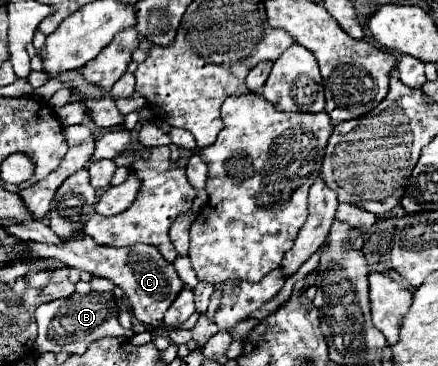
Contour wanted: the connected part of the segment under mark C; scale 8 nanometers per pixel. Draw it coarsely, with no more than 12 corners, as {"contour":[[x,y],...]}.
{"contour":[[86,235],[38,257],[114,281],[134,317],[162,325],[178,295],[172,263],[156,247],[102,247]]}

